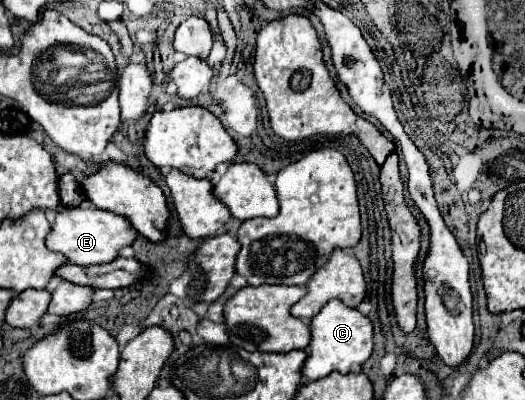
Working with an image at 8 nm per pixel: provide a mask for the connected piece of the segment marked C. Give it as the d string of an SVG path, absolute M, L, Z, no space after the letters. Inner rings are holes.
M331 299L321 307L321 311L311 319L311 341L307 345L307 359L301 367L301 375L307 381L321 379L331 371L349 373L351 367L365 363L373 351L373 325L357 309L345 307L339 299Z

